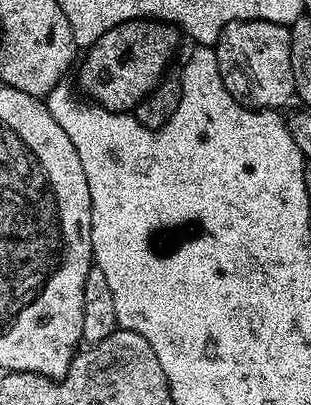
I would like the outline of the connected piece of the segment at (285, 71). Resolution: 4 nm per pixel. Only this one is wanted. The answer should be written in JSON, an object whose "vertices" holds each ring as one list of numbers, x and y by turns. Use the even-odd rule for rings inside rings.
{"vertices":[[264,20,229,22,221,38,213,45,223,81,245,108,283,110,295,96,295,79,291,65,291,29,288,25]]}

